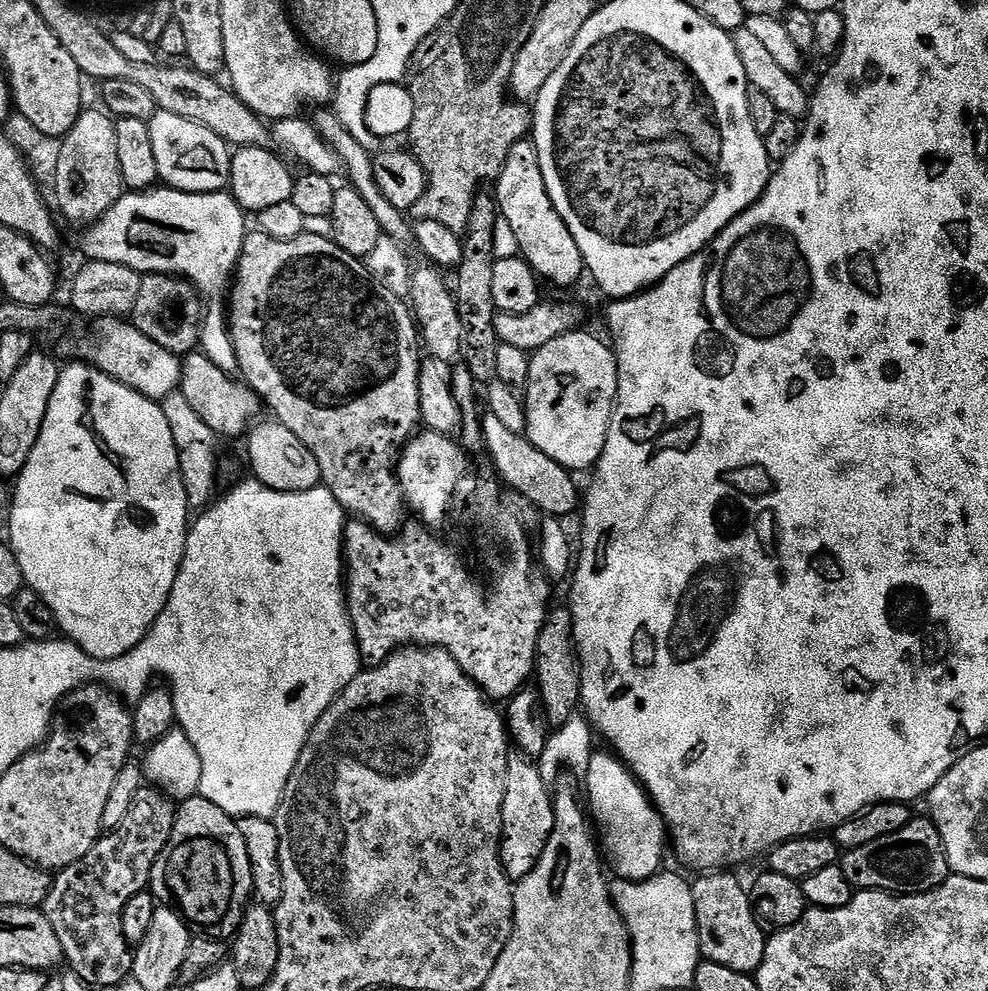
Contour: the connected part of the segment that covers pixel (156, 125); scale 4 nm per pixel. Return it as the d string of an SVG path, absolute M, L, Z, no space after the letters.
M157 111L148 121L150 143L154 145L154 158L158 162L160 180L167 187L180 192L223 192L232 178L232 152L218 134L206 130L198 122L178 118L178 114Z

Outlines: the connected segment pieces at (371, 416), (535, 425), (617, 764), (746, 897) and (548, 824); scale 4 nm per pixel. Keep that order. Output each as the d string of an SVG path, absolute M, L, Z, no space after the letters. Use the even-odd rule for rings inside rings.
M259 230L249 231L244 237L240 261L236 264L234 283L230 288L230 311L227 313L228 325L231 328L236 360L242 379L261 401L273 412L271 414L286 430L299 438L314 454L321 467L323 487L332 491L334 498L344 507L345 513L359 518L386 536L395 536L405 527L404 512L406 501L404 491L400 488L400 479L396 476L396 467L403 453L404 445L412 439L421 427L419 370L422 361L422 340L418 335L418 325L414 313L398 294L390 293L372 276L369 265L359 256L351 256L339 247L332 238L303 235L282 242L270 238L270 234Z
M584 331L568 332L531 353L528 383L522 392L527 409L528 441L569 470L591 469L598 463L612 421L612 409L616 406L613 349ZM552 412L560 412L560 416L552 416Z
M608 750L603 751L593 751L589 769L582 777L584 788L588 791L586 808L598 833L603 859L611 871L612 868L616 871L619 879L650 879L661 871L664 847L667 849L670 844L667 827L632 771L621 762L619 756Z
M717 870L701 875L700 881L691 885L697 933L700 936L700 954L704 960L718 962L718 966L730 966L730 970L755 974L766 954L766 932L752 911L749 889L745 885L743 888L739 878L732 875L736 874Z
M523 754L508 758L506 794L502 802L502 833L500 838L500 861L509 880L518 882L534 870L548 844L556 821L556 805L550 784L543 780L539 767Z

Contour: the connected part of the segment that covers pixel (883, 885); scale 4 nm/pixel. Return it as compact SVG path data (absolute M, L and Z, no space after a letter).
M913 818L895 834L886 834L878 842L849 848L843 853L838 866L846 874L853 889L865 892L891 892L898 896L912 896L915 892L929 892L948 879L948 859L942 838L931 819Z

